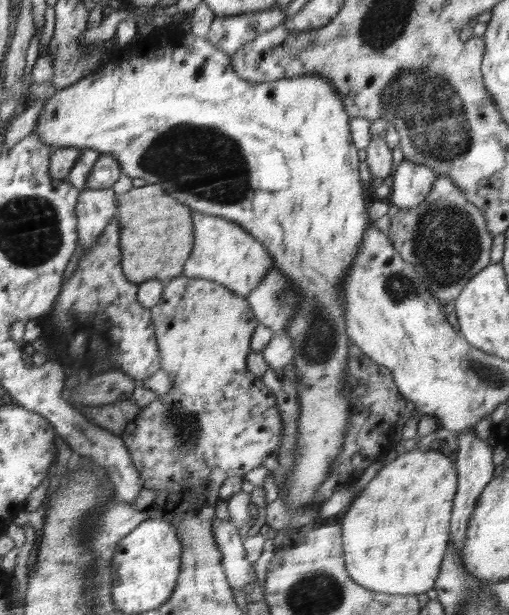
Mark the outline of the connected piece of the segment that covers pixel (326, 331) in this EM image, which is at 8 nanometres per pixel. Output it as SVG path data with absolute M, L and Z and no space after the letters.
M190 36L185 45L172 45L158 53L124 53L120 57L110 58L96 72L88 73L81 81L74 82L72 86L57 91L49 97L42 107L42 114L38 119L34 131L45 144L58 148L81 147L93 149L101 154L110 154L120 162L120 171L130 179L144 179L147 185L160 185L168 195L176 201L188 205L190 209L205 214L220 216L236 222L268 250L273 265L278 266L284 276L290 278L298 304L295 307L294 317L288 323L284 332L292 338L294 344L294 359L290 361L296 368L298 380L298 439L296 443L297 464L294 471L286 473L286 490L290 506L288 511L292 514L302 514L313 504L313 497L317 495L317 488L324 482L329 471L330 463L338 457L338 452L344 443L346 426L350 422L352 405L342 391L342 374L346 372L346 358L348 358L348 337L346 337L346 323L344 323L344 301L342 301L342 278L350 270L358 246L362 244L364 230L368 226L368 208L365 205L363 185L358 172L358 164L362 160L362 152L354 146L350 133L349 114L345 111L344 102L330 84L330 80L322 74L304 74L293 78L282 78L271 82L249 82L240 79L230 65L231 55L213 47L206 38Z

